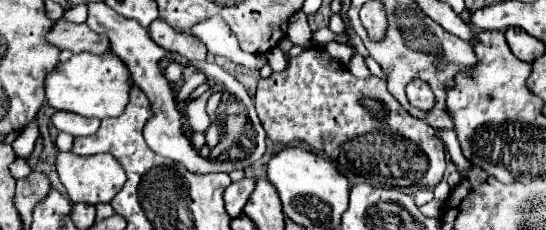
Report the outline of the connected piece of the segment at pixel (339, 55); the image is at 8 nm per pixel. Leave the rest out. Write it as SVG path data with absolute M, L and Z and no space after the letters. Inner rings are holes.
M332 41L332 43L326 43L324 49L330 53L330 57L332 57L334 61L338 61L338 63L342 63L342 65L346 65L346 63L350 61L350 57L356 53L356 49L352 47L352 43L344 45L344 43Z

